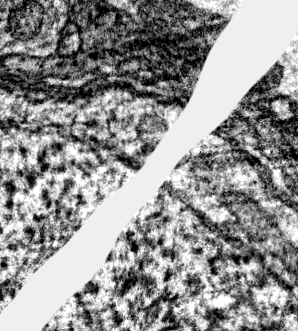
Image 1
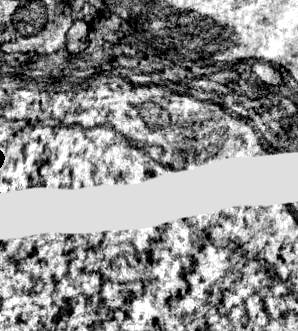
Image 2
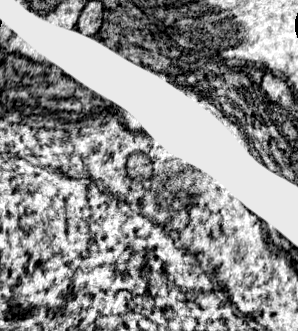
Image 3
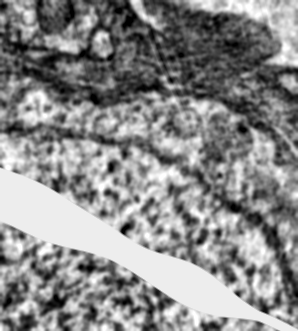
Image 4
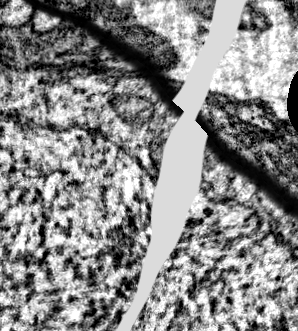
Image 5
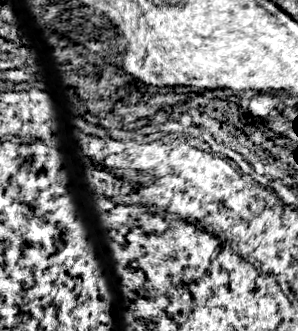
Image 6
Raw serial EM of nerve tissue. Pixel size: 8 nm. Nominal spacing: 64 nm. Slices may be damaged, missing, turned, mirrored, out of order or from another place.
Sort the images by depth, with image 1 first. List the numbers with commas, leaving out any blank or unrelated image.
1, 4, 2, 3, 5, 6

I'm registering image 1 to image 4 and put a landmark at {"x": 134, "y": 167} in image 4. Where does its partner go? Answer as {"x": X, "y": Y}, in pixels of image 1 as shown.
{"x": 101, "y": 168}

